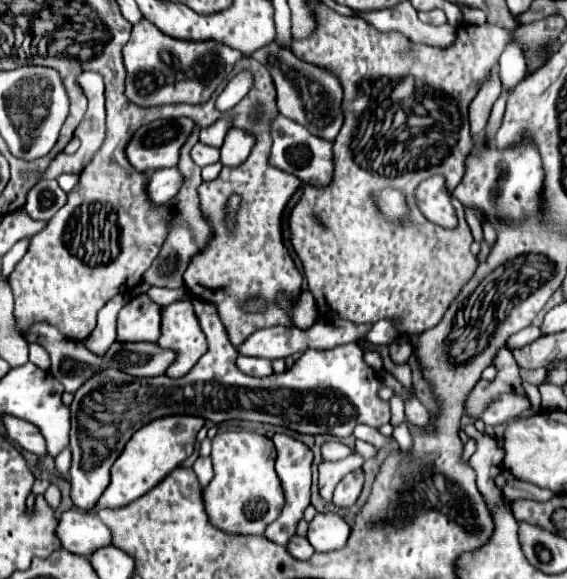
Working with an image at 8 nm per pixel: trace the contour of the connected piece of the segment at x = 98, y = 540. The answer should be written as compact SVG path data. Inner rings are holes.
M71 509L61 515L57 535L67 551L77 555L93 555L99 547L113 543L111 529L97 515L87 515L79 509Z

